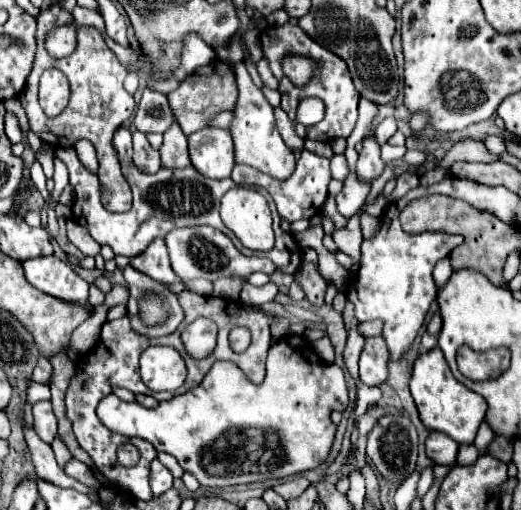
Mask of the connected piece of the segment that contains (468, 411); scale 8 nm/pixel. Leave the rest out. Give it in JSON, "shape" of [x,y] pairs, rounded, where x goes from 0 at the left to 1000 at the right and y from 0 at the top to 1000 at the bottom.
{"shape":[[[831,680],[827,688],[816,688],[797,704],[789,735],[789,775],[800,790],[808,825],[823,845],[846,845],[866,861],[873,861],[877,869],[908,869],[912,849],[923,825],[931,822],[935,790],[927,778],[900,767],[869,739],[843,680]]]}

